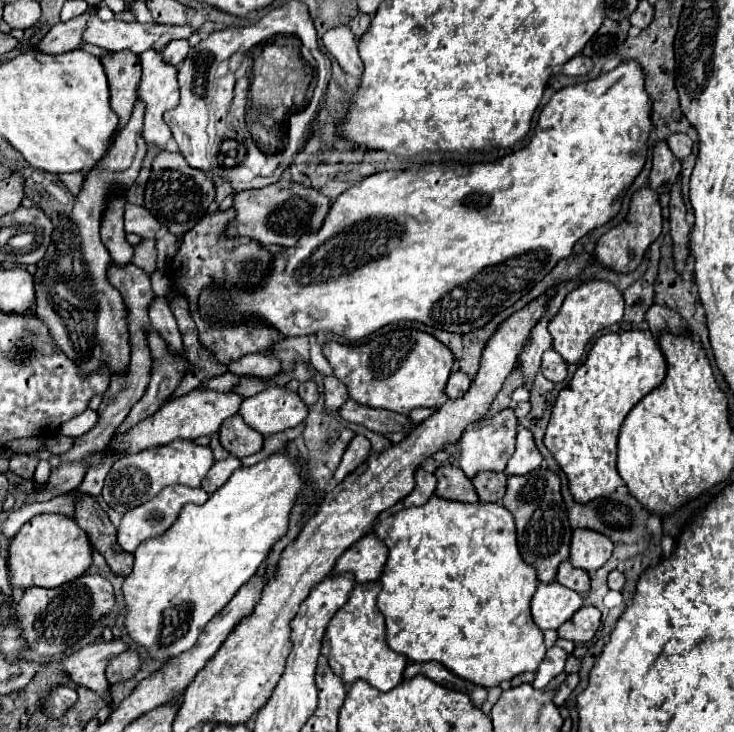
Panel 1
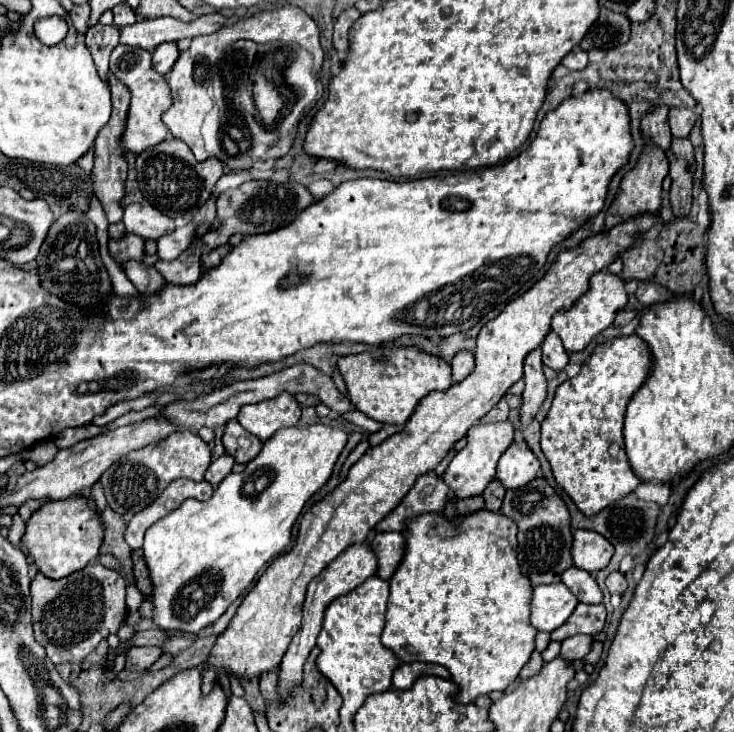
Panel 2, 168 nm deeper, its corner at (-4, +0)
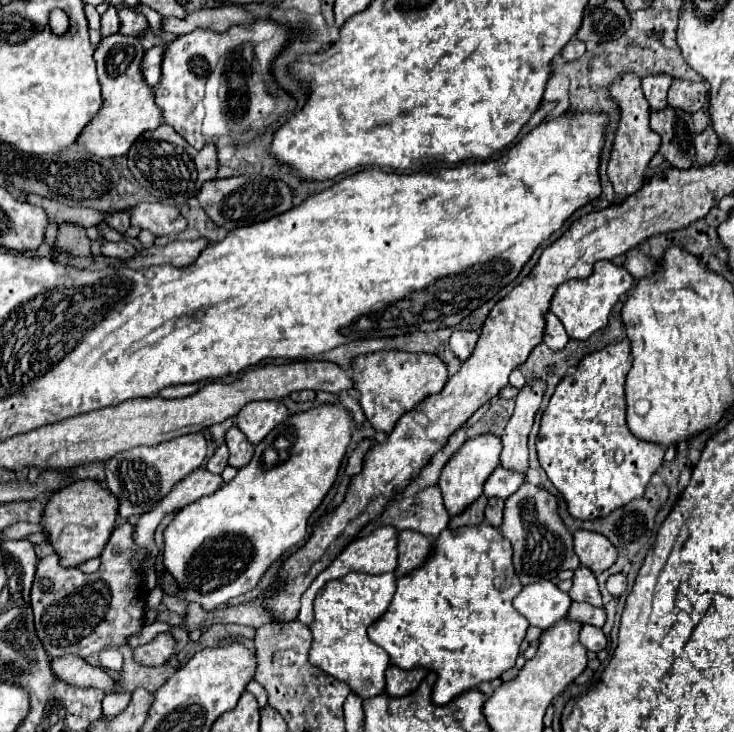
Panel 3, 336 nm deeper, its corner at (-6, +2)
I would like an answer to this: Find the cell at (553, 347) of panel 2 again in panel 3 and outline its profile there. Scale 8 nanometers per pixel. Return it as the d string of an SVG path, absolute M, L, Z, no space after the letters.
M547 312L545 320L547 320L547 328L545 328L543 342L545 342L551 350L555 350L555 352L563 350L565 344L569 342L569 336L567 336L563 324L559 322L559 318L557 318L553 312Z

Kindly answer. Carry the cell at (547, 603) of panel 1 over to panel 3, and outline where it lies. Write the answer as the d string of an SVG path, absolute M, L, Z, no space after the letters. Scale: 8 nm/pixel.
M539 580L525 586L513 600L513 606L529 620L531 626L545 630L557 624L567 614L571 598L569 594L561 592L553 582Z

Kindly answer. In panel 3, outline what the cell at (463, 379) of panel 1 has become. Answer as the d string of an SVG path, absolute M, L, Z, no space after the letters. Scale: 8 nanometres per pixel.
M455 330L451 334L451 350L461 362L465 362L471 356L471 352L477 344L477 336L479 336L479 332L461 332L461 330Z

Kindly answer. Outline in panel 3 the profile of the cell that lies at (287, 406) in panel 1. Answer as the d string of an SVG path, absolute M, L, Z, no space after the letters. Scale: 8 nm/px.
M281 400L249 402L237 414L237 426L247 434L251 444L259 444L277 424L287 420L291 414Z

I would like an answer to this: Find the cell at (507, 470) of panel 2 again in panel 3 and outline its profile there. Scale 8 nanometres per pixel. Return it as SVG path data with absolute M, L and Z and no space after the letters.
M497 466L495 472L487 478L485 482L485 494L491 496L499 496L503 500L507 500L511 494L515 494L519 490L519 486L525 482L525 476L521 472Z

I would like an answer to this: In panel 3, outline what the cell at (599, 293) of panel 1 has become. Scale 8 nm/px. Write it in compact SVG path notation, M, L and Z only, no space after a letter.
M601 260L595 264L593 274L585 280L569 280L555 292L551 300L551 312L563 322L569 338L573 340L587 340L591 334L607 326L611 308L617 304L617 300L635 284L635 280L629 276L629 272L623 266L615 266L613 262Z

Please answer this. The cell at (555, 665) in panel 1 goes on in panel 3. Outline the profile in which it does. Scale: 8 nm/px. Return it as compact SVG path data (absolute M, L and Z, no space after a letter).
M581 626L581 644L589 650L589 652L601 652L607 644L607 638L603 634L601 628L595 626Z

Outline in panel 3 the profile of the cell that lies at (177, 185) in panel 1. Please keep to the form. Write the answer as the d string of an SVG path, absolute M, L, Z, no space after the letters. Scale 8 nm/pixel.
M163 124L153 132L145 132L139 140L131 146L129 154L129 170L133 172L135 180L159 202L179 206L199 194L199 188L217 178L219 160L217 150L213 144L207 144L203 150L195 150L187 144L183 136L179 136L171 126Z

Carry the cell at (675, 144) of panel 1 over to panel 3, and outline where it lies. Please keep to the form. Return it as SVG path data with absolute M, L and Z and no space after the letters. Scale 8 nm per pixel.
M673 80L667 104L671 108L695 114L707 102L707 84L705 82L687 82L687 80Z

